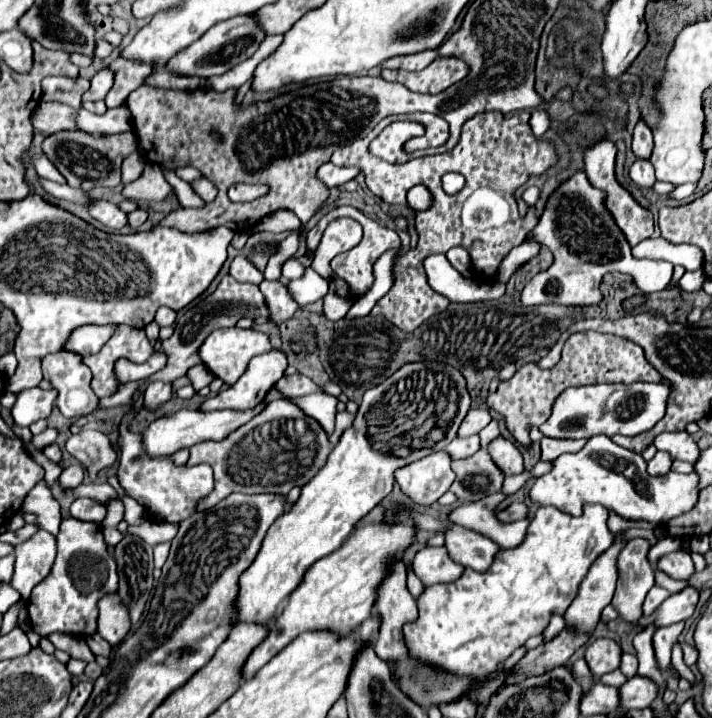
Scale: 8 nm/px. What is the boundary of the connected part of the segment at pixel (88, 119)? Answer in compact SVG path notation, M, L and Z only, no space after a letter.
M117 107L117 109L109 109L103 115L93 115L85 109L79 109L77 115L77 125L93 135L99 133L125 133L125 131L133 131L133 117L131 111L127 107Z

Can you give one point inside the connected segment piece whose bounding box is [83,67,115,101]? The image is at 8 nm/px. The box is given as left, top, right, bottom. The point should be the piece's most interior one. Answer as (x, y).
(100, 84)

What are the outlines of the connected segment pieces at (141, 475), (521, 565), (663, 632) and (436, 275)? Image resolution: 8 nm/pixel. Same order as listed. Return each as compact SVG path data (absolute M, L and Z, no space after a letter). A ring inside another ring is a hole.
M144 391L140 392L134 408L122 419L119 426L119 450L121 452L117 478L123 491L145 507L149 521L165 521L179 525L191 513L197 511L197 503L213 489L213 469L209 465L179 467L169 457L147 457L143 451L143 435L131 433L128 426L143 405Z
M585 505L583 515L579 517L561 513L555 507L539 507L535 517L531 519L523 545L519 545L517 549L501 549L495 557L495 563L485 573L465 569L461 579L427 587L421 593L421 597L417 599L419 617L417 621L407 623L403 629L405 643L411 655L417 659L427 659L433 665L459 675L479 677L495 671L497 665L507 659L517 647L525 645L529 637L543 633L553 613L563 615L567 611L567 605L571 605L571 601L575 599L575 593L579 589L579 583L587 575L587 569L615 541L615 537L611 537L611 531L607 529L607 517L609 513L603 511L601 505Z
M675 623L675 625L669 625L669 627L657 629L655 635L653 635L655 659L657 659L657 665L663 671L667 671L667 667L669 667L669 661L671 661L671 645L681 635L681 631L683 631L683 623Z
M429 255L423 261L431 289L441 293L453 303L492 301L504 295L504 284L500 282L465 279L453 269L445 255Z

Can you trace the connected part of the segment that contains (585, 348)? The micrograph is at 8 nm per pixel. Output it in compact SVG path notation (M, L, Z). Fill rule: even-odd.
M583 331L571 335L565 341L561 361L553 369L539 369L537 363L527 363L517 369L517 373L501 381L499 389L489 395L487 403L491 409L501 413L507 421L507 429L521 445L529 445L529 427L541 425L551 415L555 397L567 387L595 385L595 383L635 383L635 381L661 381L661 375L649 365L643 349L629 339L621 339L612 334Z

